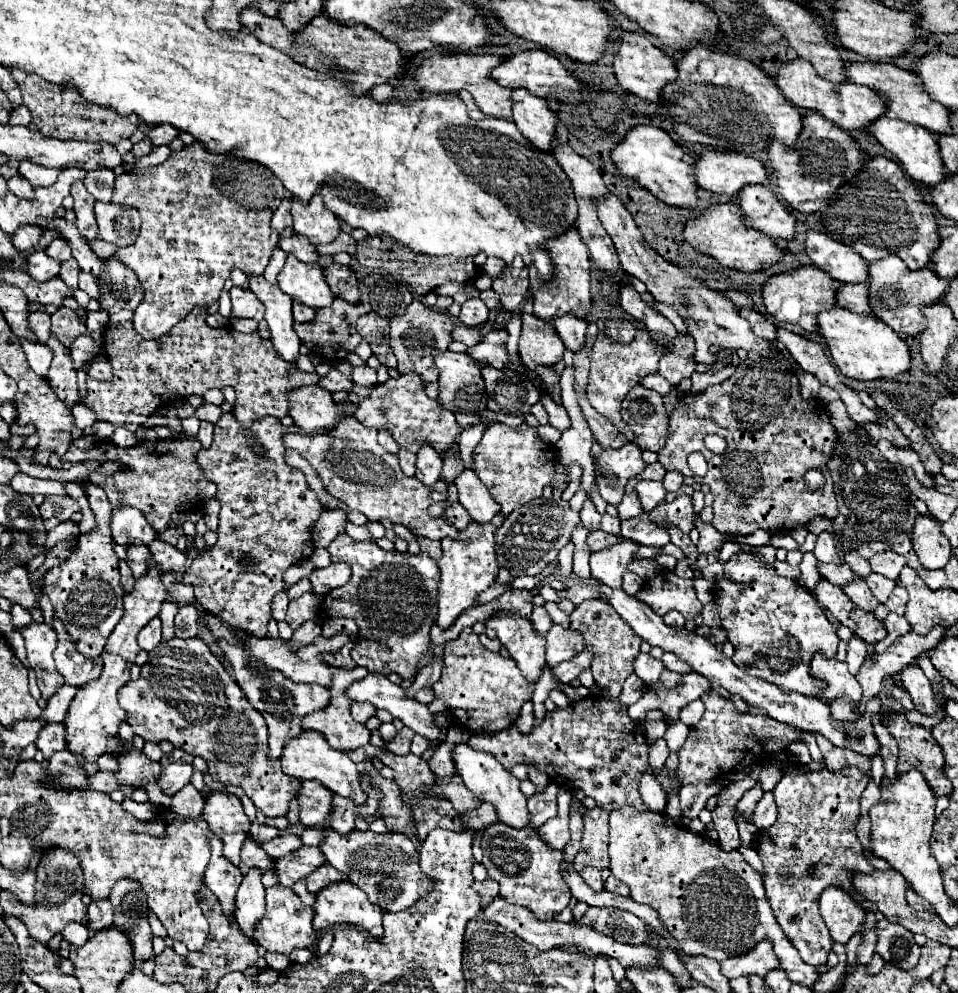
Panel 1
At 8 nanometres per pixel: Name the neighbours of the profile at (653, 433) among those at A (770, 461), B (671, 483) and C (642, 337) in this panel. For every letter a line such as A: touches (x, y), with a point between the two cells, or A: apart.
A: touches (668, 436)
B: apart
C: touches (622, 416)

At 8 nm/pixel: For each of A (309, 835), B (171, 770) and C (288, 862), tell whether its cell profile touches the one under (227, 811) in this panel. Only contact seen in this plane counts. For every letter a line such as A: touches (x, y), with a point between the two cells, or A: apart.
A: apart
B: apart
C: apart

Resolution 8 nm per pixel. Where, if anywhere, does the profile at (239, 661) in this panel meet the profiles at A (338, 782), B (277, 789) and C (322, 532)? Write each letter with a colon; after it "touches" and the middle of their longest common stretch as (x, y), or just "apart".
A: touches (285, 739)
B: touches (267, 733)
C: apart

